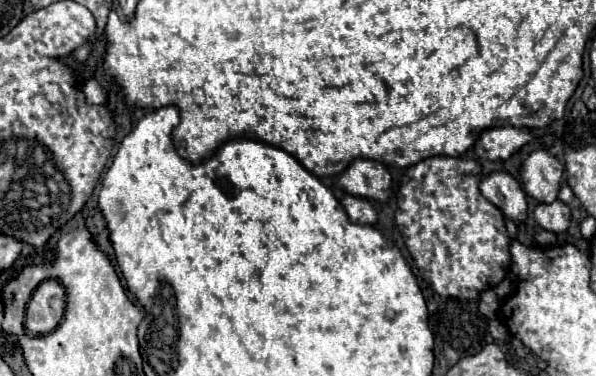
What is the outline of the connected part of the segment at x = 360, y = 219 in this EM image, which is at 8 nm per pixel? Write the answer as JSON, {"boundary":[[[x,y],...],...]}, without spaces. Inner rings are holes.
{"boundary":[[[345,194],[341,198],[341,204],[347,212],[349,222],[355,222],[355,224],[375,224],[377,222],[377,212],[365,198]]]}

